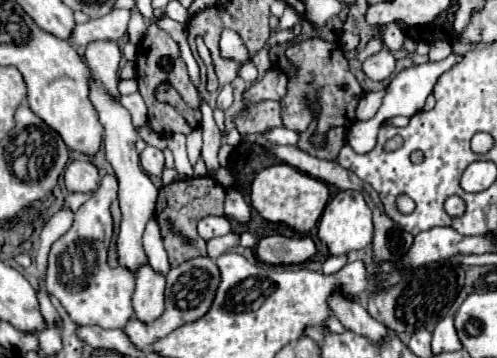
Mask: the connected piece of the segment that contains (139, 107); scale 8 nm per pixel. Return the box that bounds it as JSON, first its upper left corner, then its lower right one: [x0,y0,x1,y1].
[122,92,148,130]

